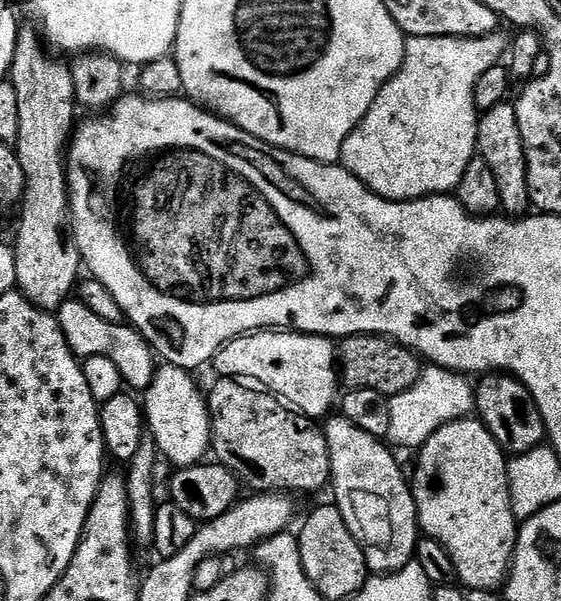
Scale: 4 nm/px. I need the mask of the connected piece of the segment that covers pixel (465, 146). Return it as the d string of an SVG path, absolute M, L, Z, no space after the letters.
M496 31L483 37L408 37L399 70L379 90L375 102L371 102L371 106L365 117L359 122L359 126L355 126L355 130L347 138L347 142L343 142L340 167L344 168L346 172L350 172L364 188L369 189L372 195L382 196L385 200L421 200L425 196L443 196L452 193L463 178L463 170L467 170L469 163L477 156L479 112L473 103L473 91L477 88L477 80L483 74L487 74L487 70L498 67L502 63L507 52L507 40L504 40L501 35L500 31Z

